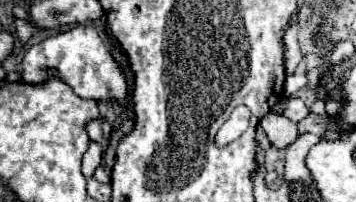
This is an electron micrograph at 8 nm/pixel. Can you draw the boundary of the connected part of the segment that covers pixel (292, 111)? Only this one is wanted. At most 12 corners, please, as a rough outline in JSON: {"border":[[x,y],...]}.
{"border":[[298,97],[284,99],[284,115],[298,123],[308,107]]}

